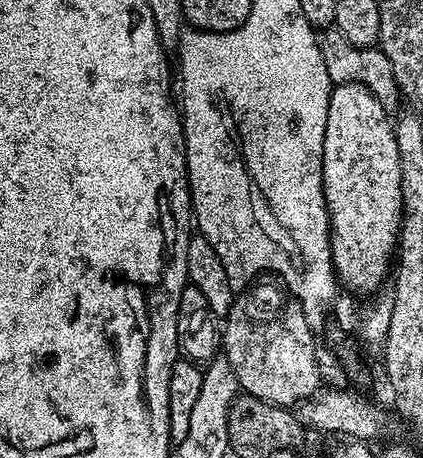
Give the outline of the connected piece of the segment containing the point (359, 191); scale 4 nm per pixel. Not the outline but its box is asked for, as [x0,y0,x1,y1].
[322,83,402,294]

